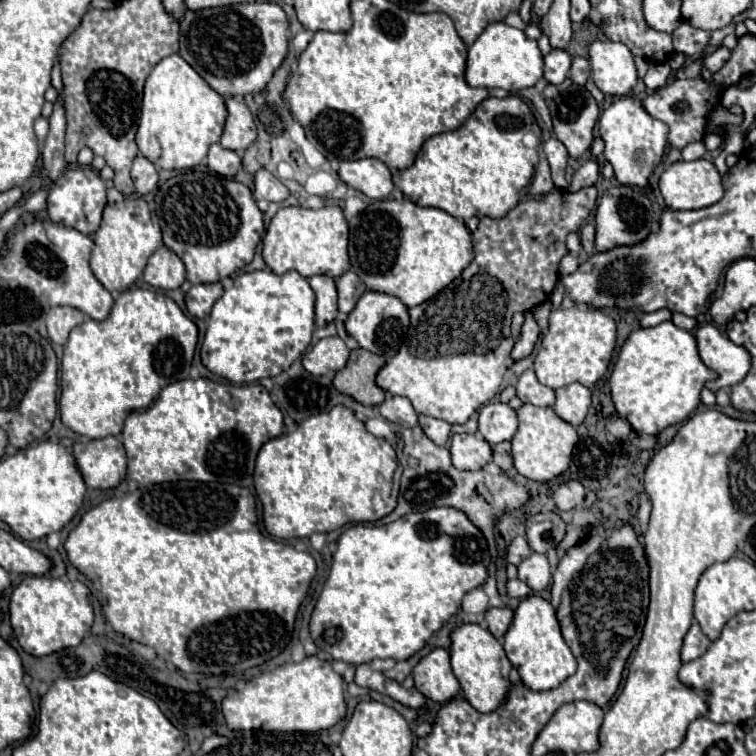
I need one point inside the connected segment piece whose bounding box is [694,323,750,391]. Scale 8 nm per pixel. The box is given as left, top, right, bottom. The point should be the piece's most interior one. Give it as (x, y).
(731, 362)

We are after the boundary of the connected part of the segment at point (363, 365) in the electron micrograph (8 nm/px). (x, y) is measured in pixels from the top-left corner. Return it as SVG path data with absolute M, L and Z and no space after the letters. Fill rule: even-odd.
M358 347L358 349L354 349L354 351L350 353L348 365L334 375L334 387L336 387L340 393L352 397L354 401L358 401L358 403L362 403L362 405L380 405L386 395L384 395L384 391L374 383L374 377L376 377L376 373L378 373L378 369L380 369L382 365L384 365L384 357L374 355L374 353L370 353L370 351Z

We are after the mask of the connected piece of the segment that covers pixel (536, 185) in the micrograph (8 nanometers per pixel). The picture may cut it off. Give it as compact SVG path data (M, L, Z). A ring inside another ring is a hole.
M542 155L540 161L538 161L534 179L530 183L530 195L546 195L552 189L554 189L554 183L552 183L552 177L550 177L550 167L548 167L546 157Z

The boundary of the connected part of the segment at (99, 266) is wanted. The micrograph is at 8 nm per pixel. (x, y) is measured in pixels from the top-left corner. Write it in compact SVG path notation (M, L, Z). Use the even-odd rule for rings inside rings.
M126 197L124 201L108 203L102 223L92 239L94 249L90 257L90 269L108 291L124 291L128 285L132 285L142 275L148 257L162 247L160 225L152 219L150 207L142 197Z

